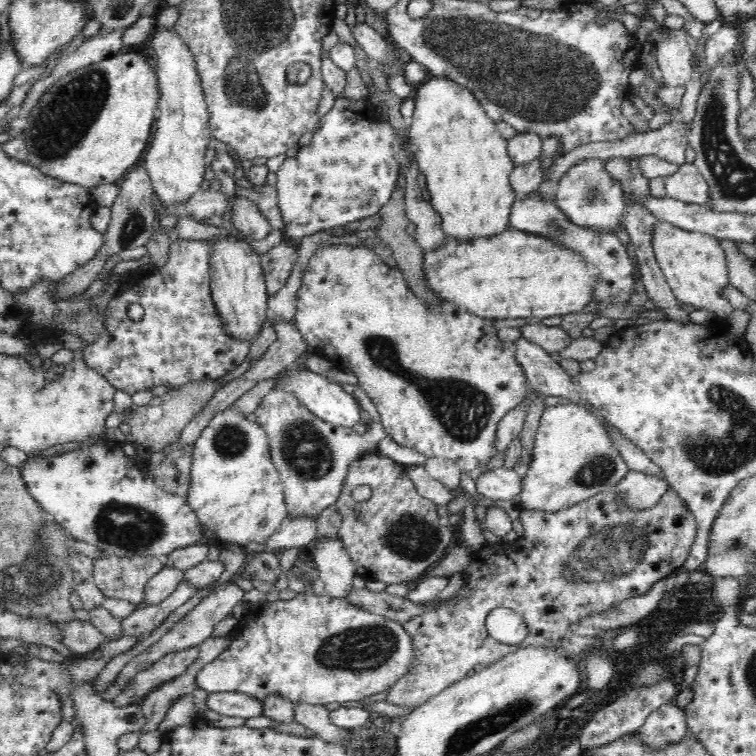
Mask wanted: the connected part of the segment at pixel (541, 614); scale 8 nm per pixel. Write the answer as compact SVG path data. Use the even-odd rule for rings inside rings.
M667 489L654 506L638 508L627 506L626 498L625 495L622 495L622 491L610 490L598 493L592 498L587 498L585 501L578 502L578 504L569 507L563 507L557 511L522 510L519 518L524 528L524 536L522 536L522 538L511 537L501 540L501 543L496 544L493 549L489 548L489 546L492 545L488 545L487 542L485 542L481 550L472 552L470 564L460 572L464 577L462 588L450 598L440 601L436 609L430 610L429 612L420 612L420 614L415 615L405 623L404 628L406 633L410 634L410 637L414 639L414 647L416 647L416 651L418 651L418 661L417 665L414 665L413 669L409 670L410 674L408 674L408 676L400 678L400 680L388 690L388 697L386 698L386 702L389 702L388 704L415 709L416 707L425 705L432 697L441 694L446 688L450 688L450 686L453 686L456 682L462 680L462 678L466 678L471 672L470 670L474 669L474 666L477 664L487 666L493 662L498 662L504 655L511 654L516 650L521 650L523 647L556 647L560 645L562 638L569 632L568 628L570 628L570 624L579 622L579 620L583 620L587 618L587 616L608 611L612 609L612 604L616 604L616 602L620 602L620 600L642 596L660 579L664 579L671 572L682 568L697 540L698 530L695 516L684 507L682 499L674 489ZM500 607L510 608L513 612L523 616L524 623L529 632L525 640L520 642L520 644L502 644L498 640L490 637L486 627L487 616L490 615L492 610Z

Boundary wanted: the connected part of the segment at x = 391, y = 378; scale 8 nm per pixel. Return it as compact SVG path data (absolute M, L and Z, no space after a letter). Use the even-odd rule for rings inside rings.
M340 243L339 245L326 245L317 251L309 258L307 258L308 267L305 269L301 287L297 292L297 309L296 309L296 324L297 329L302 333L304 340L307 342L307 346L310 346L314 353L320 354L328 358L333 366L336 366L340 369L348 368L358 379L358 384L365 390L367 396L371 399L375 405L378 413L380 413L380 418L382 418L382 424L384 430L393 438L395 442L400 444L400 446L407 446L424 454L427 458L440 457L445 459L450 459L454 461L462 473L470 473L474 468L485 468L490 462L490 459L497 454L497 430L499 422L502 418L511 412L524 398L527 396L527 392L530 389L527 382L527 376L525 375L525 370L522 368L520 362L517 359L517 346L514 341L508 341L502 338L498 338L498 330L494 328L493 320L490 318L482 318L481 315L474 314L473 311L466 310L463 306L458 306L453 302L446 302L445 300L438 300L438 303L435 305L430 305L428 302L424 302L422 298L418 298L418 295L413 293L413 290L410 290L409 283L406 281L406 276L397 268L390 267L385 264L380 257L372 249L368 249L364 246L358 245L346 245L345 243Z

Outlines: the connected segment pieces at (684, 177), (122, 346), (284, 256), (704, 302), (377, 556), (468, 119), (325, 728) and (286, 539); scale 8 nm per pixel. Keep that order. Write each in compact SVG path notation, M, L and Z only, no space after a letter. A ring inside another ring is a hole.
M685 163L675 174L663 179L669 198L700 206L710 202L709 184L694 164Z
M178 238L169 248L169 257L162 267L155 267L151 273L140 278L138 292L122 293L120 299L108 304L107 321L102 324L98 338L86 347L82 355L88 366L104 374L109 383L118 390L134 394L138 390L151 389L153 386L182 386L192 380L220 378L238 368L249 356L254 338L234 338L225 330L224 319L213 301L208 263L206 240ZM138 302L144 308L144 315L138 322L126 315L128 306Z
M284 239L261 256L262 269L269 296L274 296L291 276L298 256L298 244L294 240Z
M658 220L654 228L655 257L674 296L681 304L691 304L696 310L709 310L718 318L726 319L734 308L722 297L722 290L731 283L724 249L718 239L703 232L678 228L666 221Z
M379 451L364 453L349 466L341 495L335 504L339 516L342 517L338 540L342 541L346 556L354 563L356 574L365 580L380 580L387 585L417 580L426 572L428 566L447 554L446 548L451 547L450 542L454 538L452 528L440 524L436 505L418 494L407 468L408 466L395 462ZM364 485L371 488L371 497L368 501L355 501L352 491Z
M444 77L428 78L415 87L412 97L415 101L415 110L412 120L409 122L410 140L413 140L414 152L417 152L419 173L424 174L427 181L427 191L430 192L432 197L430 198L430 205L434 208L435 213L439 215L442 230L446 233L447 238L462 242L476 241L481 240L482 237L496 237L504 233L506 229L511 228L509 224L510 214L512 214L512 206L514 206L517 196L509 182L509 175L513 172L515 165L507 150L508 141L497 132L496 123L486 114L482 105L478 104L478 99L467 88L455 84L454 81L448 81Z
M294 702L294 720L302 724L310 734L326 739L328 742L340 742L350 734L348 729L340 729L332 724L326 706L308 702Z
M286 517L278 530L266 538L266 548L280 552L281 548L299 548L300 546L311 546L315 542L314 530L316 518L306 521L306 517L301 520L294 520Z

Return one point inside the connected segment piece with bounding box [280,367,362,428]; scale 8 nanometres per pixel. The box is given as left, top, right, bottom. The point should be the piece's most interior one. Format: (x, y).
(327, 400)

